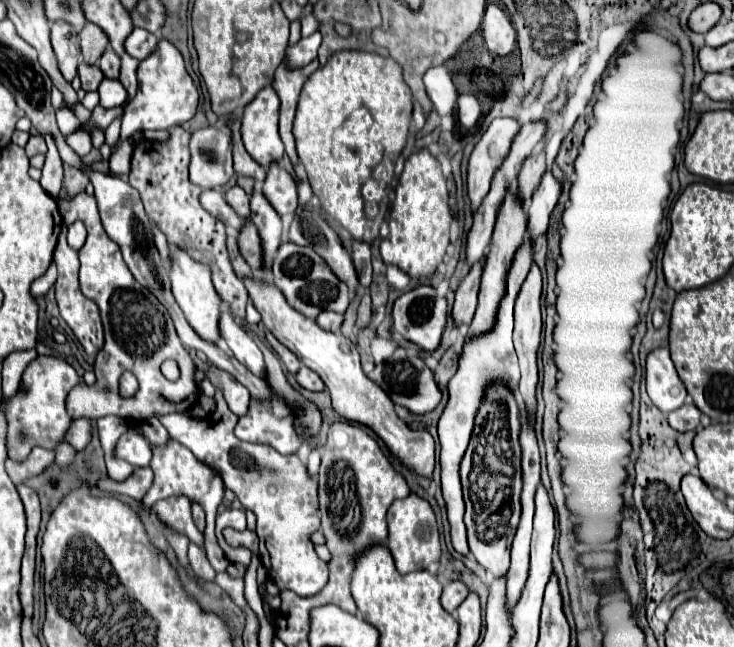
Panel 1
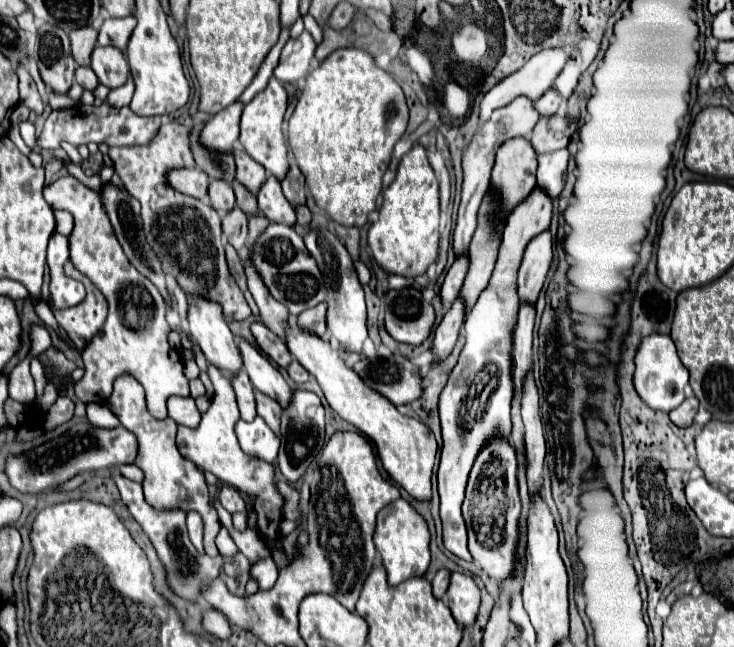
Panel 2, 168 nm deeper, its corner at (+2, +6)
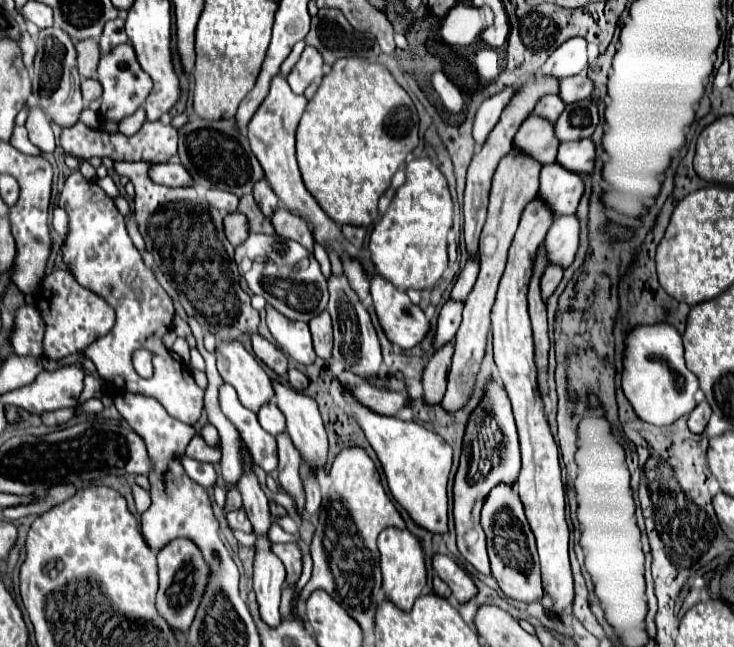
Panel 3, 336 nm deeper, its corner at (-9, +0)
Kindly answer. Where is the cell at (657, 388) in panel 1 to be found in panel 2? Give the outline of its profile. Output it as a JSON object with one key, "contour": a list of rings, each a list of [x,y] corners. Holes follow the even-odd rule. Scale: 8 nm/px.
{"contour":[[[650,334],[642,338],[634,356],[634,388],[638,396],[652,410],[670,412],[684,402],[684,386],[688,384],[688,370],[682,366],[676,346],[666,334]]]}

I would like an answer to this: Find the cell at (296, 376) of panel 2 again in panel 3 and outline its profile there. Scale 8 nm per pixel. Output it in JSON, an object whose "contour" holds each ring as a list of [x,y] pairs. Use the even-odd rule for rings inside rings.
{"contour":[[[291,368],[291,370],[289,370],[289,384],[291,384],[295,390],[303,392],[303,390],[309,386],[309,378],[307,378],[301,370]]]}

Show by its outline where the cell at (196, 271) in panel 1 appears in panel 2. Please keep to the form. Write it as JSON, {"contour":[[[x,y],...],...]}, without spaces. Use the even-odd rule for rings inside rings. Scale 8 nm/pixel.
{"contour":[[[194,296],[194,304],[188,310],[188,330],[202,348],[206,360],[228,378],[234,378],[242,370],[236,336],[228,328],[218,304]]]}

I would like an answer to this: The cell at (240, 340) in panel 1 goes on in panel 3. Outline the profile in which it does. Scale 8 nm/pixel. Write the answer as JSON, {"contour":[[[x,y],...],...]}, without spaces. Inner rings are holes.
{"contour":[[[271,378],[271,386],[275,390],[275,402],[277,402],[279,410],[287,418],[287,432],[289,432],[291,440],[295,442],[295,446],[301,452],[303,460],[307,460],[313,468],[321,470],[323,464],[327,462],[327,432],[325,432],[325,426],[323,426],[317,402],[313,398],[305,396],[303,392],[293,390],[287,384],[281,384],[277,378]]]}

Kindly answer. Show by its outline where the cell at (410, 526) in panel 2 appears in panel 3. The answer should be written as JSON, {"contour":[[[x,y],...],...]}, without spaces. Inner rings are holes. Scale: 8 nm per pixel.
{"contour":[[[385,528],[379,534],[379,552],[381,552],[381,572],[383,572],[383,590],[387,600],[395,602],[401,610],[409,610],[415,602],[415,598],[421,594],[421,590],[427,584],[427,564],[425,564],[425,552],[423,542],[411,534],[407,528]]]}

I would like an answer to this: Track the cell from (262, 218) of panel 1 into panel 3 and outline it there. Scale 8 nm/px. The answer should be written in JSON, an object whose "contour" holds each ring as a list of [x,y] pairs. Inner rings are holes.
{"contour":[[[267,306],[267,326],[277,342],[277,346],[293,360],[311,364],[315,360],[313,344],[311,344],[311,334],[307,322],[291,320],[273,306]]]}

